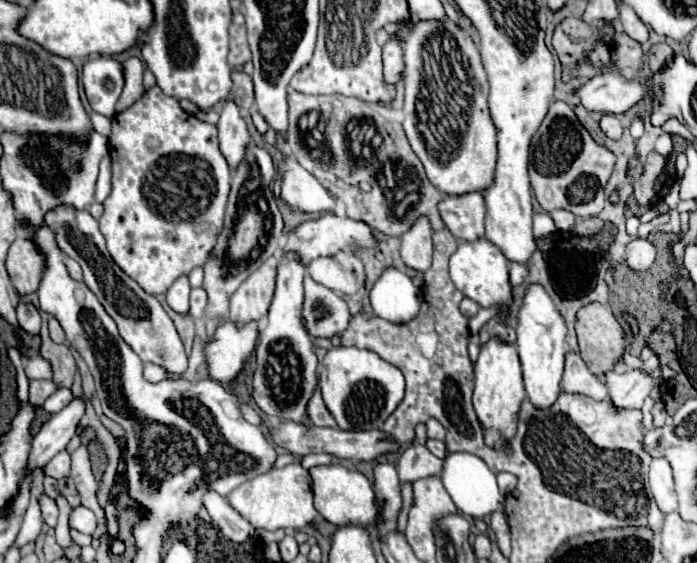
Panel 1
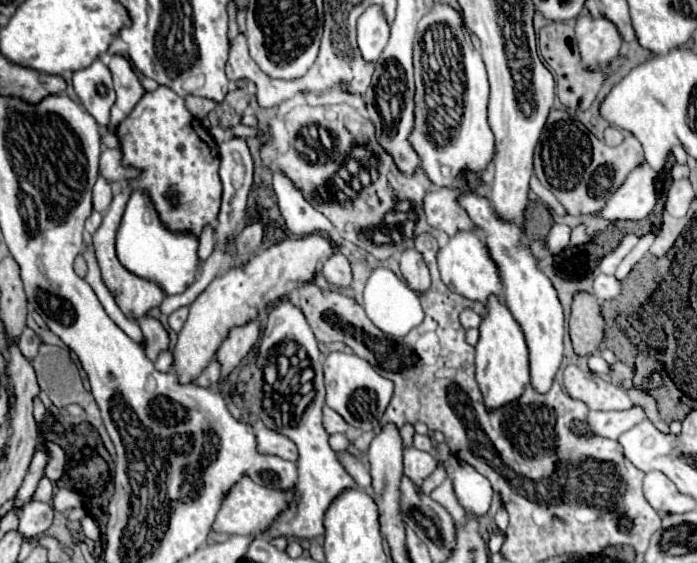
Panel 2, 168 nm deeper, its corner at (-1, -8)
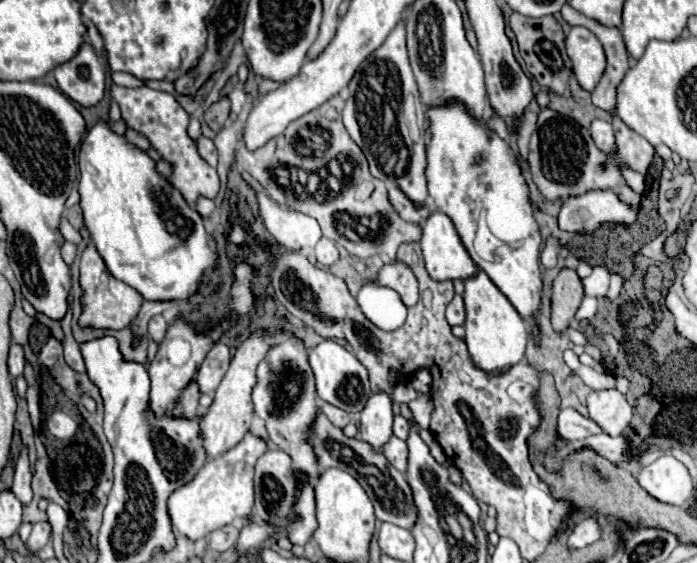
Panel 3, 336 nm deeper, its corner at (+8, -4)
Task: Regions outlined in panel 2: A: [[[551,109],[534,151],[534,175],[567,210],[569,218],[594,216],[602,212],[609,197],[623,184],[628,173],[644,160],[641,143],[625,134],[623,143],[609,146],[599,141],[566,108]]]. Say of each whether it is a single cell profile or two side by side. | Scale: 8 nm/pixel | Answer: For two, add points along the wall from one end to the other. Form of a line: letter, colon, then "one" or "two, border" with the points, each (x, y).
A: one

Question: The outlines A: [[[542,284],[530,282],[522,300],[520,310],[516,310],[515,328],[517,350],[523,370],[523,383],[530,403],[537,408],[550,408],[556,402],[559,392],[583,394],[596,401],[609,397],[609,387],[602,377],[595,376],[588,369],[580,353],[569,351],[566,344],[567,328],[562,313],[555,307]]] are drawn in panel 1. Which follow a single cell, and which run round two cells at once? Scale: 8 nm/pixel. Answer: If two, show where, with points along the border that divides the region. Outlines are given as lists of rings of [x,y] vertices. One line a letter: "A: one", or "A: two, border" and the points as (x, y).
A: two, border (568, 350), (564, 354), (564, 366), (560, 381), (561, 390)

